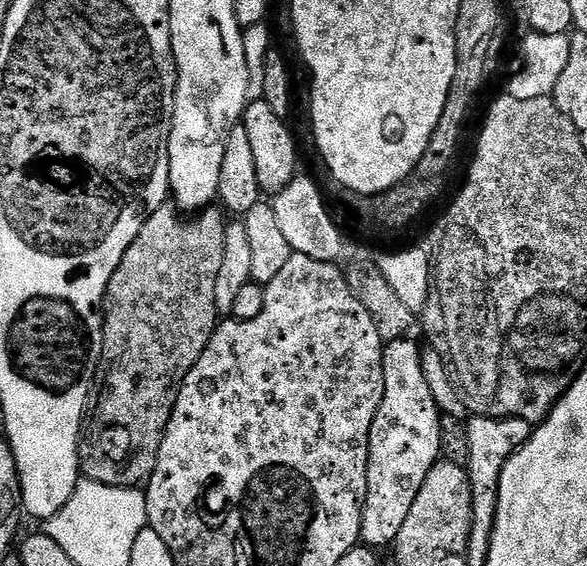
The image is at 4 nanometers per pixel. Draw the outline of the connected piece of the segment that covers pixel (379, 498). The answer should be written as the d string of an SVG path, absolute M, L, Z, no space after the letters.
M407 337L399 338L396 341L386 342L383 346L383 398L381 399L381 407L377 411L377 415L373 419L373 427L371 428L371 438L369 439L369 463L367 464L367 498L363 500L363 518L361 519L361 531L359 536L362 544L372 547L380 547L379 545L390 546L397 539L397 535L401 531L401 526L405 524L405 518L409 515L410 509L413 507L413 499L417 499L417 491L421 491L421 483L425 483L425 475L429 475L429 471L441 460L443 448L441 447L441 416L437 403L433 399L433 391L429 391L429 383L427 382L428 370L423 370L423 353L419 350L419 345L415 341L411 341Z

